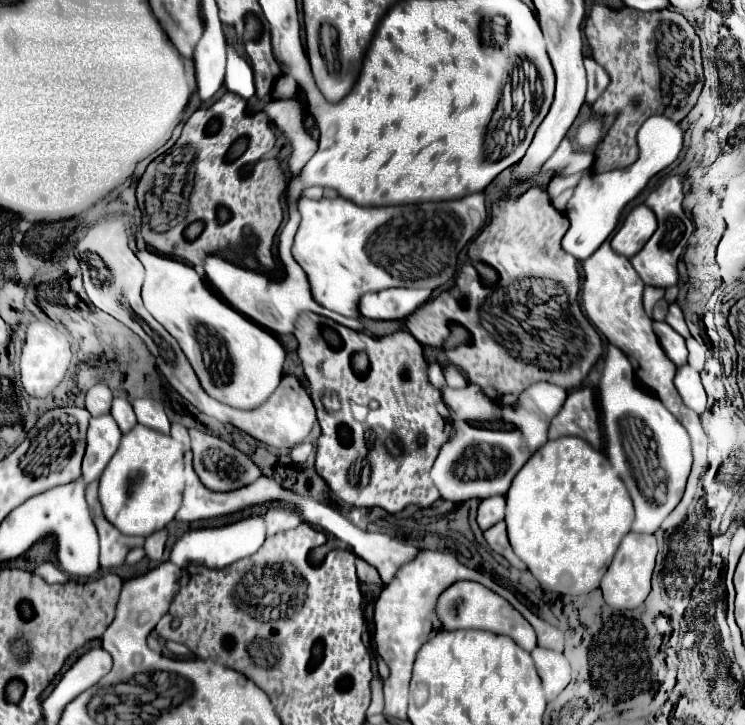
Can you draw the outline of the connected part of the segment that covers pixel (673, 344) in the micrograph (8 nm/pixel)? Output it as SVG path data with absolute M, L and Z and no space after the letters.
M654 322L654 334L660 340L660 346L664 348L666 356L676 364L676 366L684 366L686 358L688 358L688 350L684 344L684 338L672 330L666 322Z

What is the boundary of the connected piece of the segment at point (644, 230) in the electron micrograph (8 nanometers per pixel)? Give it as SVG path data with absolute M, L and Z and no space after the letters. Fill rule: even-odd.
M640 204L626 216L618 232L612 236L610 244L618 254L632 258L634 254L640 252L642 244L646 244L646 240L654 234L654 228L656 216L650 212L650 208Z

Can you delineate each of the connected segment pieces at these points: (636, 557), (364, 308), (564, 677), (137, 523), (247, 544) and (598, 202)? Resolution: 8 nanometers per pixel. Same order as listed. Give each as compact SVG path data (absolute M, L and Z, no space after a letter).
M628 532L624 536L624 540L600 584L606 604L610 604L614 610L634 610L646 600L646 596L650 594L650 578L652 578L652 570L654 570L656 552L658 552L658 544L652 534Z
M388 288L360 298L360 314L370 320L404 320L430 298L426 288Z
M534 648L532 658L538 670L538 676L542 678L542 688L546 694L546 700L554 700L572 680L570 664L564 654L548 650L548 648Z
M136 424L122 436L118 452L100 476L98 498L106 520L126 536L150 536L178 512L184 490L184 450L166 434Z
M252 516L252 518L244 518L240 522L228 524L228 526L220 526L220 528L202 528L202 530L190 530L186 532L172 548L170 552L170 562L178 564L178 566L186 566L186 564L202 564L206 568L216 568L222 570L226 566L230 566L232 562L246 558L250 554L254 554L262 544L264 544L266 532L264 532L264 520L262 516Z
M650 116L638 130L638 160L622 170L612 170L604 174L588 172L574 190L574 196L568 202L568 218L570 228L562 238L562 248L578 260L586 260L592 256L598 246L612 234L622 214L622 208L632 202L648 184L648 180L668 168L672 162L678 160L678 154L684 144L682 128L666 116Z

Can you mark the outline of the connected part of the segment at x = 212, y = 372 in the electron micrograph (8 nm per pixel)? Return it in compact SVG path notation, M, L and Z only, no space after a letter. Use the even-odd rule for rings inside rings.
M162 258L160 262L156 264L156 272L162 266L162 274L148 274L142 286L142 300L146 310L176 338L202 390L214 400L240 410L252 410L264 404L282 380L286 358L282 344L268 330L234 312L224 300L218 300L192 266L170 258Z

